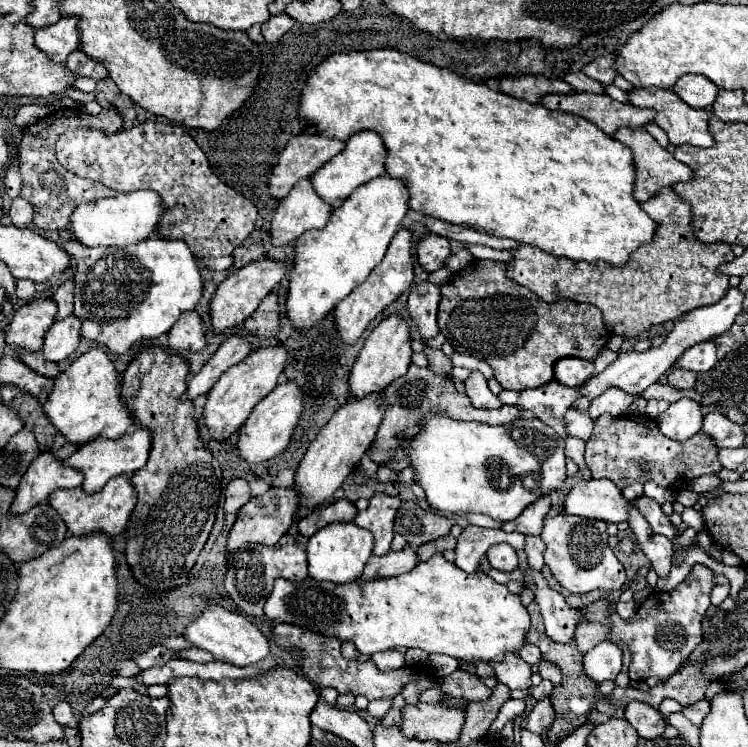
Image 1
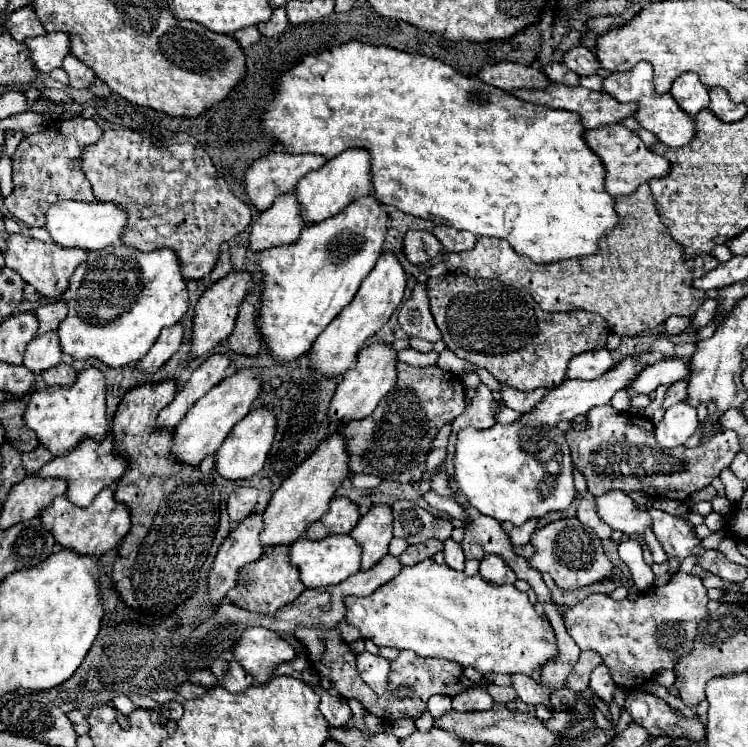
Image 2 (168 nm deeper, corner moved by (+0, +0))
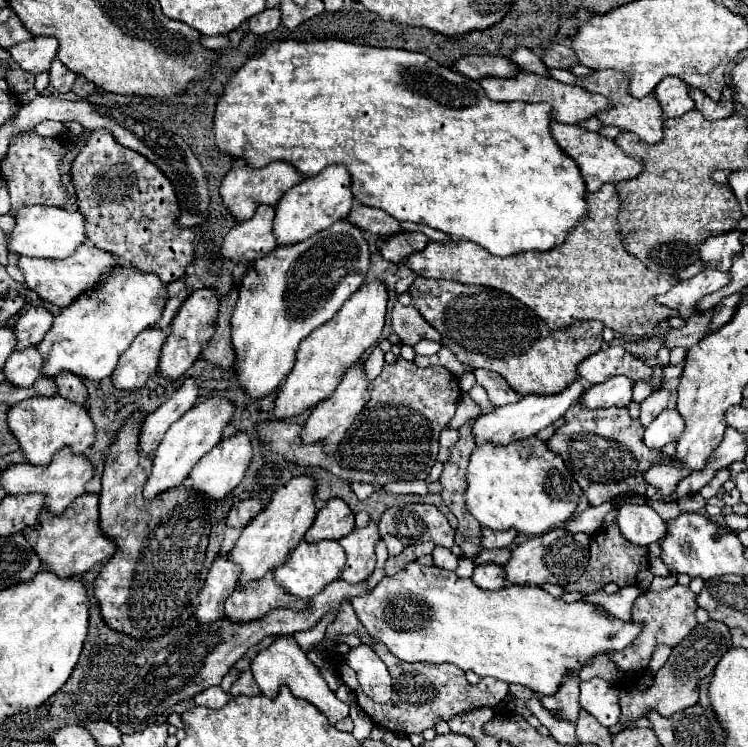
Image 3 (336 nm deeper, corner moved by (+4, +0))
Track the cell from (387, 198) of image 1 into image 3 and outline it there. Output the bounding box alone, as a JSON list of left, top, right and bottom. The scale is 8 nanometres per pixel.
[232,218,370,398]

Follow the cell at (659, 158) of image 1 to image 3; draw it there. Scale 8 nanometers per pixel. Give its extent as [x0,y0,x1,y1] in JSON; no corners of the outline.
[552,122,644,192]

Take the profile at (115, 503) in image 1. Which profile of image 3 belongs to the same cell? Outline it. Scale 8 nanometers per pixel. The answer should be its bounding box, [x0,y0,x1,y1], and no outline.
[34,494,116,578]

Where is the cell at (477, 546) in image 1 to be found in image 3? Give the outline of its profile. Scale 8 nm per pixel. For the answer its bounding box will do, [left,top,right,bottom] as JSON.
[432,546,458,570]

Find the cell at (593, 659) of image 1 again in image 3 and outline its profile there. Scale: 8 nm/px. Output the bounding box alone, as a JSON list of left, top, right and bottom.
[580,678,620,728]

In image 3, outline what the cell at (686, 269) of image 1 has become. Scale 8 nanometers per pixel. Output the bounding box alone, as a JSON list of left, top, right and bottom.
[406,184,680,336]

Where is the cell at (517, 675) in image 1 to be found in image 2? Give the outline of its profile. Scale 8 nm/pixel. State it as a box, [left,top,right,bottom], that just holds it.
[512,674,552,710]

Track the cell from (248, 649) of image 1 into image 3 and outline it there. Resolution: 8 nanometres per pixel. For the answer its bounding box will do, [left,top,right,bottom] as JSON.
[250,636,350,724]

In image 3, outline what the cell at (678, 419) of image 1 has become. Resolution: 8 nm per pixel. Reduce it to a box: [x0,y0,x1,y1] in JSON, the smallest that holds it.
[644,410,685,450]

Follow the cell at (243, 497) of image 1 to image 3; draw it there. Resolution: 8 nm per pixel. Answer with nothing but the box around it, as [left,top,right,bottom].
[226,498,262,528]

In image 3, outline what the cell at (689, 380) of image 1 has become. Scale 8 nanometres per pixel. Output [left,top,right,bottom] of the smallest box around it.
[640,388,672,426]

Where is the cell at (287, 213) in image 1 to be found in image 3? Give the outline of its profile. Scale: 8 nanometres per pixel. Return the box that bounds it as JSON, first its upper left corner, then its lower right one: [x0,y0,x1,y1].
[220,206,278,262]

